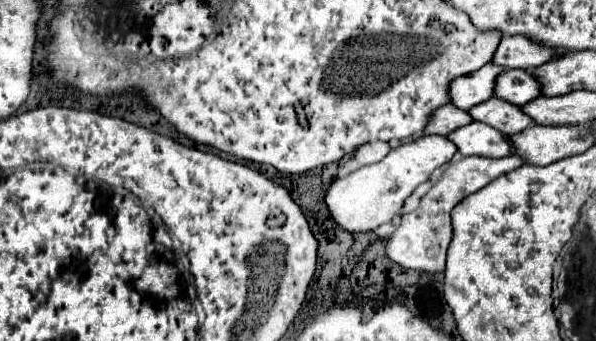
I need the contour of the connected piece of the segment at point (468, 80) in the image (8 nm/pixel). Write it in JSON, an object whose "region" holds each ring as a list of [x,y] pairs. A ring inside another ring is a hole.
{"region":[[[486,63],[472,75],[462,75],[452,81],[452,103],[464,111],[470,107],[484,103],[494,97],[496,77],[504,71],[504,67],[496,67],[494,63]]]}

